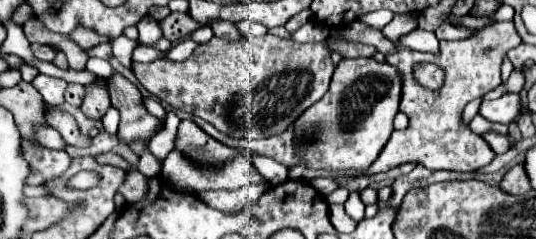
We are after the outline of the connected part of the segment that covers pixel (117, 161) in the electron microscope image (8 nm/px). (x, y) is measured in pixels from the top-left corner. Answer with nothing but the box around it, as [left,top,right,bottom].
[96,153,131,170]

